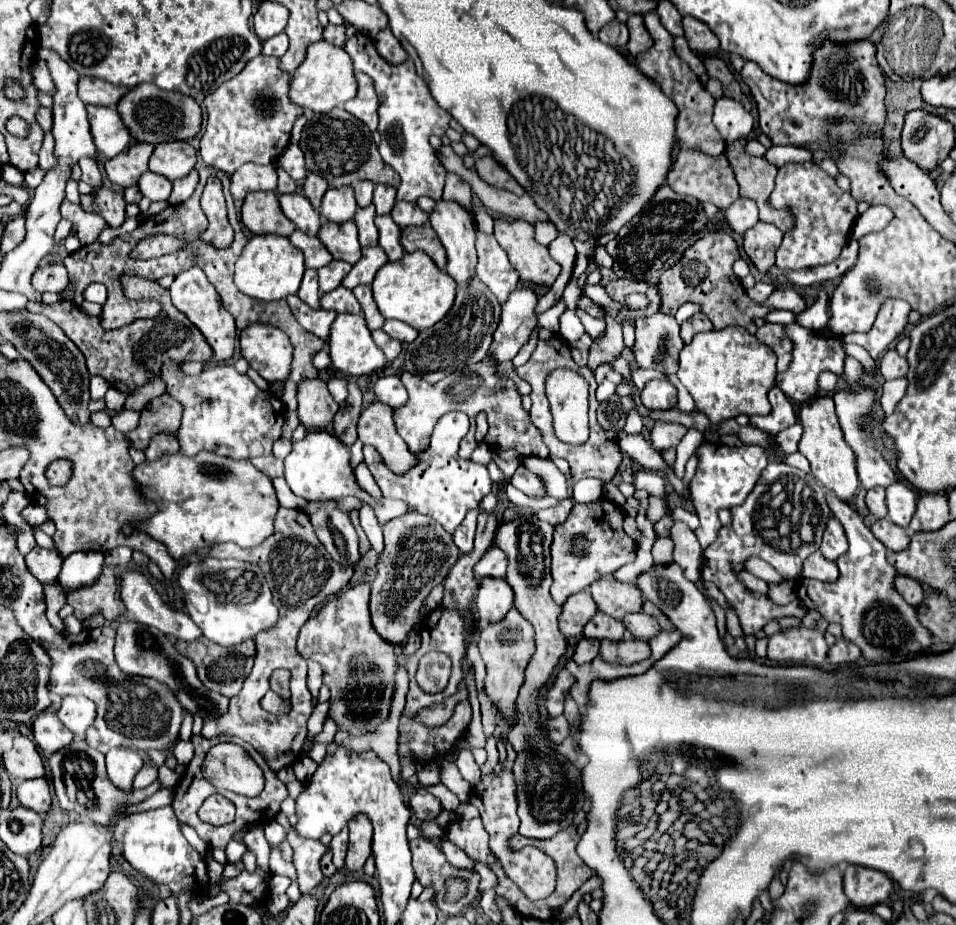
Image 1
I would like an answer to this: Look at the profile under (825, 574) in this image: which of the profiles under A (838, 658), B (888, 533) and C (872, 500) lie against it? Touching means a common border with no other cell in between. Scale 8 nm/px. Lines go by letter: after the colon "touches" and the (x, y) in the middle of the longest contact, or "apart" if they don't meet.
A: apart
B: apart
C: apart

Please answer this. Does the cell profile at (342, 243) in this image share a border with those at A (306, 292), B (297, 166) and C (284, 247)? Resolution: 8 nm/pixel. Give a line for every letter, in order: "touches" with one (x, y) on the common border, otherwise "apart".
A: apart
B: apart
C: apart

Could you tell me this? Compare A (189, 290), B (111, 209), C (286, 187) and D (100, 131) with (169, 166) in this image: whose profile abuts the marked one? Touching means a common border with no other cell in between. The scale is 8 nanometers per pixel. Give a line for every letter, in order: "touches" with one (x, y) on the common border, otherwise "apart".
A: apart
B: apart
C: apart
D: apart

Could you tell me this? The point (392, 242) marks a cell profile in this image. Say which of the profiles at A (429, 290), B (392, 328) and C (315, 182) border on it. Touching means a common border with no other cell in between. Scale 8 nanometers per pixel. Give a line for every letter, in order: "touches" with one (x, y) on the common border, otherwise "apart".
A: touches (397, 259)
B: apart
C: apart

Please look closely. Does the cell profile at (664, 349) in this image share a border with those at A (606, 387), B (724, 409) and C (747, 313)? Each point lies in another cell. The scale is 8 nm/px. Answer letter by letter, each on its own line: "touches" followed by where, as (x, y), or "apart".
A: apart
B: touches (679, 359)
C: touches (666, 313)

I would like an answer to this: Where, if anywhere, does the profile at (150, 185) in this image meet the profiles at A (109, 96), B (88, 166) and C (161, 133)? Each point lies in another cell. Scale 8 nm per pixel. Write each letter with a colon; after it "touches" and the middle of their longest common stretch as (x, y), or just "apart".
A: apart
B: apart
C: apart

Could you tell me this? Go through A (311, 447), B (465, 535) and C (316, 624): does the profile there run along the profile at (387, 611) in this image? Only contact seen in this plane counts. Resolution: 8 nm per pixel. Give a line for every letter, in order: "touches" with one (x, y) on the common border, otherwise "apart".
A: touches (394, 518)
B: touches (456, 545)
C: touches (372, 624)

